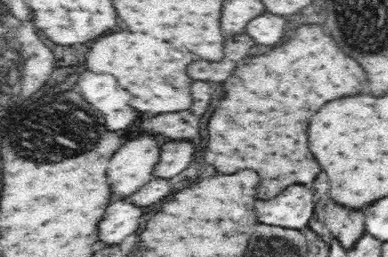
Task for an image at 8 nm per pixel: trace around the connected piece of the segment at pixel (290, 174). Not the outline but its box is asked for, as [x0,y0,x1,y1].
[205,25,367,199]

